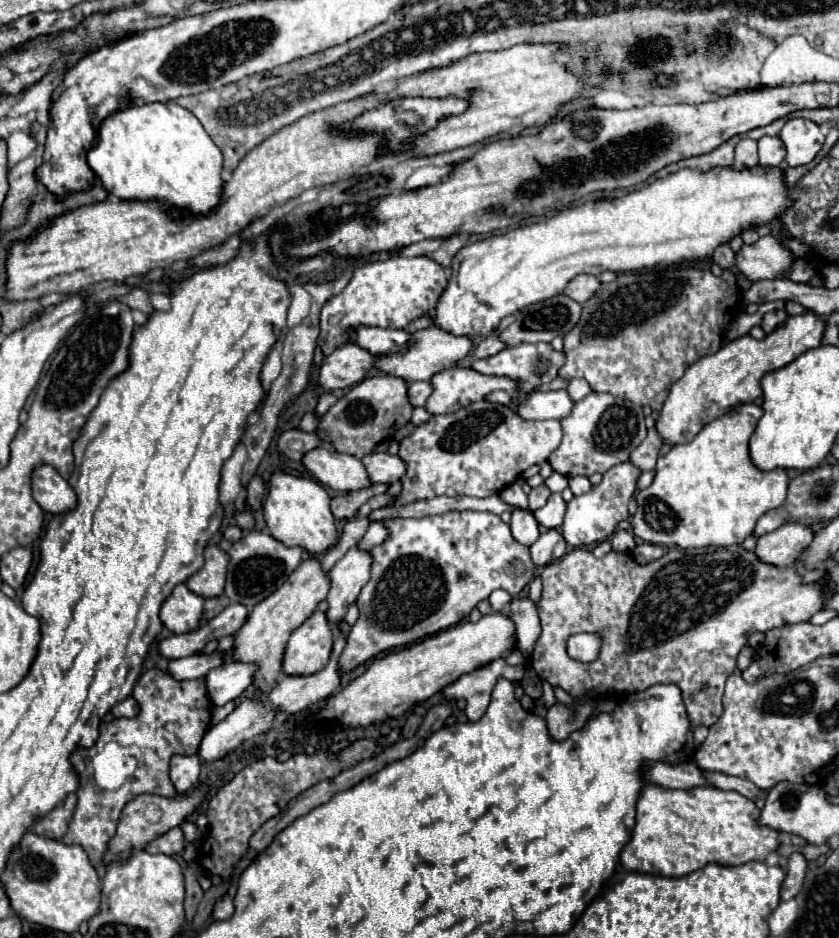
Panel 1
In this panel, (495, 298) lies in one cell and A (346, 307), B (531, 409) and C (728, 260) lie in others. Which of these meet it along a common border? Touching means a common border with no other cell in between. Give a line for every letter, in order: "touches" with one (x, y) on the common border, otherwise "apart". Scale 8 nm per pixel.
A: touches (438, 299)
B: apart
C: touches (716, 248)

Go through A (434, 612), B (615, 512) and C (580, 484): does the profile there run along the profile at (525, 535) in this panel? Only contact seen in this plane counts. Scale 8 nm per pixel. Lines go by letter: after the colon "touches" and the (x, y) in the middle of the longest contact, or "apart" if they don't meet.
A: touches (515, 538)
B: apart
C: apart

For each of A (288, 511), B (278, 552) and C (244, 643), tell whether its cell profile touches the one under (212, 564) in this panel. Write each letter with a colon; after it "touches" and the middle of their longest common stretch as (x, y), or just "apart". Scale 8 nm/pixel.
A: apart
B: touches (226, 572)
C: apart

